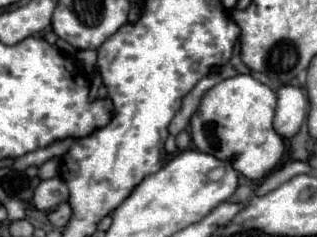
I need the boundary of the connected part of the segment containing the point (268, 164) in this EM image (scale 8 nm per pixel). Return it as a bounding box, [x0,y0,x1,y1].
[191,73,285,179]

